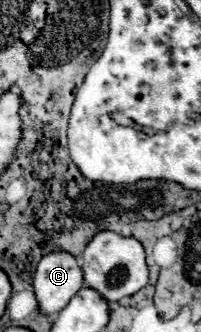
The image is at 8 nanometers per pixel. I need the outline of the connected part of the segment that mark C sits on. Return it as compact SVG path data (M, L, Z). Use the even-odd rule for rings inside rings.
M52 251L38 263L34 293L44 315L54 315L84 287L84 271L68 251Z

